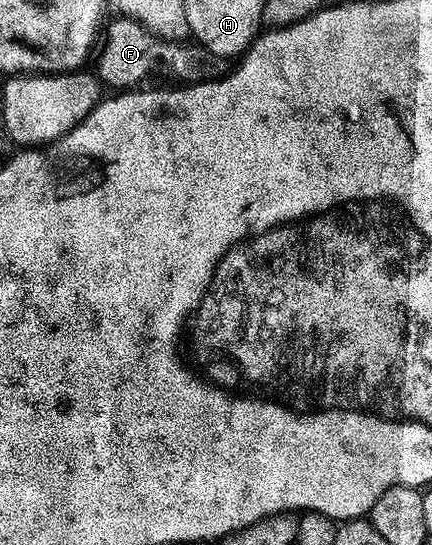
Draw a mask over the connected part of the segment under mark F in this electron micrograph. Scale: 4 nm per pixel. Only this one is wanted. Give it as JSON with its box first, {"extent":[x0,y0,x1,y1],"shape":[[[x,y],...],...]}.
{"extent":[97,18,229,90],"shape":[[[118,18],[118,19],[119,20],[113,21],[112,24],[110,21],[110,23],[106,25],[105,35],[102,37],[102,40],[101,40],[101,47],[98,49],[98,52],[97,52],[97,60],[99,56],[99,69],[97,69],[97,75],[100,81],[102,81],[104,85],[106,85],[106,87],[107,87],[107,84],[109,87],[111,87],[111,90],[134,89],[136,86],[142,85],[139,83],[141,83],[142,80],[145,79],[146,76],[150,74],[150,72],[169,72],[171,75],[176,76],[176,78],[179,79],[176,81],[179,81],[179,82],[202,82],[204,80],[222,80],[223,77],[226,76],[229,71],[229,60],[227,58],[214,56],[213,53],[211,53],[209,49],[200,46],[198,43],[180,42],[178,40],[161,40],[152,36],[151,33],[147,31],[147,29],[142,28],[140,24],[137,23],[135,20],[129,20],[126,18]]]}

